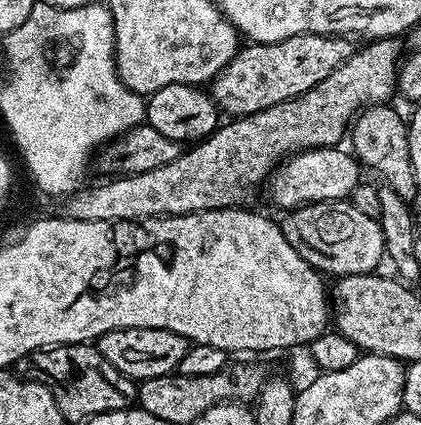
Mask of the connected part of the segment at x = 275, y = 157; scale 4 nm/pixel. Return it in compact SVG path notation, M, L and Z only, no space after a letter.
M398 37L391 39L379 39L368 41L364 46L366 48L358 47L352 54L351 58L343 66L339 66L339 70L335 70L331 74L327 74L327 78L323 78L323 82L319 82L319 86L315 86L311 90L307 90L303 94L299 94L295 98L291 98L287 102L279 102L275 106L271 106L267 110L259 110L250 116L243 116L240 118L230 119L230 124L222 123L216 132L210 136L205 137L204 140L194 143L190 150L182 151L179 158L175 158L175 162L167 162L167 166L159 166L159 170L147 170L143 174L135 174L134 176L128 174L118 175L116 178L109 178L106 184L101 184L98 188L93 188L90 192L86 190L78 191L76 194L70 195L64 201L65 209L64 215L70 220L82 220L83 222L113 222L114 220L148 220L150 216L186 216L192 212L210 212L216 208L243 208L246 206L253 206L257 200L257 191L261 188L261 183L268 181L273 173L277 171L279 165L286 158L296 156L299 152L306 152L312 148L332 148L342 143L341 139L346 139L347 133L350 131L354 119L361 115L367 108L373 107L375 104L389 104L392 101L394 92L398 91L397 87L397 73L399 71L399 61L402 59L403 51L401 52L403 43Z

